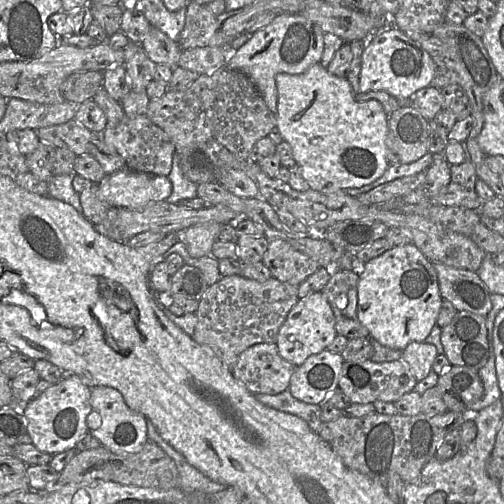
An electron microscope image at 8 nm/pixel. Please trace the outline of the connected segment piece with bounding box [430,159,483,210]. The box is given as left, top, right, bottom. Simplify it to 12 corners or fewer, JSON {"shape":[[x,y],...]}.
{"shape":[[472,162],[451,165],[449,185],[430,203],[480,210]]}

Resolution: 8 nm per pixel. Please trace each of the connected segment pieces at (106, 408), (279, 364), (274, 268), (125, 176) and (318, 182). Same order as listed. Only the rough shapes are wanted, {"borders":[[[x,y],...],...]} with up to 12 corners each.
{"borders":[[[111,386],[91,387],[89,432],[114,453],[148,441],[147,418]],[[276,343],[240,354],[232,373],[253,395],[289,388],[297,368]],[[282,239],[262,263],[274,278],[300,285],[318,262]],[[126,166],[98,183],[111,207],[143,208],[172,193],[168,176]],[[320,63],[278,73],[276,127],[313,190],[389,167],[389,117]]]}

